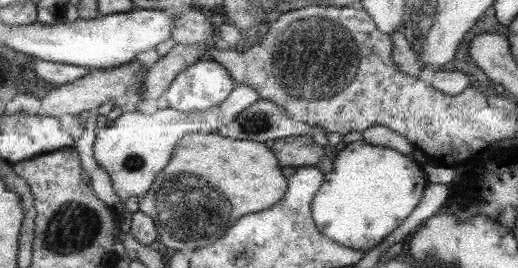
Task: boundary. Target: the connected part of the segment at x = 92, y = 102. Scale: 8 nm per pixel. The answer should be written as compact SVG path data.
M135 61L119 65L118 67L111 67L107 70L90 70L86 76L78 78L77 81L59 85L46 92L46 95L41 99L38 111L34 115L55 118L60 114L71 114L73 116L73 114L79 114L83 110L95 111L103 102L109 102L109 100L112 100L114 106L125 106L125 104L130 102L136 107L142 100L141 82L145 73L143 69L145 68L141 63Z

